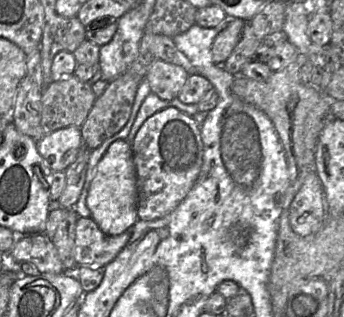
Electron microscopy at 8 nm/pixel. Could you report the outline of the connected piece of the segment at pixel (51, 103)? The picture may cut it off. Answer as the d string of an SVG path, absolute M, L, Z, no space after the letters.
M74 74L50 82L45 87L42 96L41 125L44 133L51 133L70 126L80 127L86 120L96 99L92 85L89 82L79 80Z

